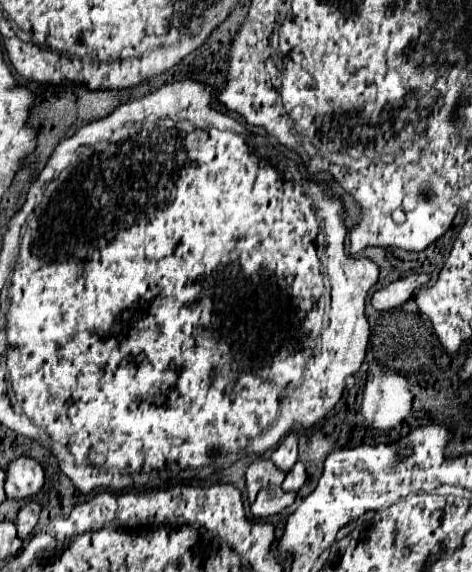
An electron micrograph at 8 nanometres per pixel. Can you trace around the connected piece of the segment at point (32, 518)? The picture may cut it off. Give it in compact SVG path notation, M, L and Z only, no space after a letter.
M30 501L26 503L20 513L18 513L18 521L16 521L16 527L18 527L18 537L24 541L36 527L38 523L38 517L40 517L40 505L36 501Z

